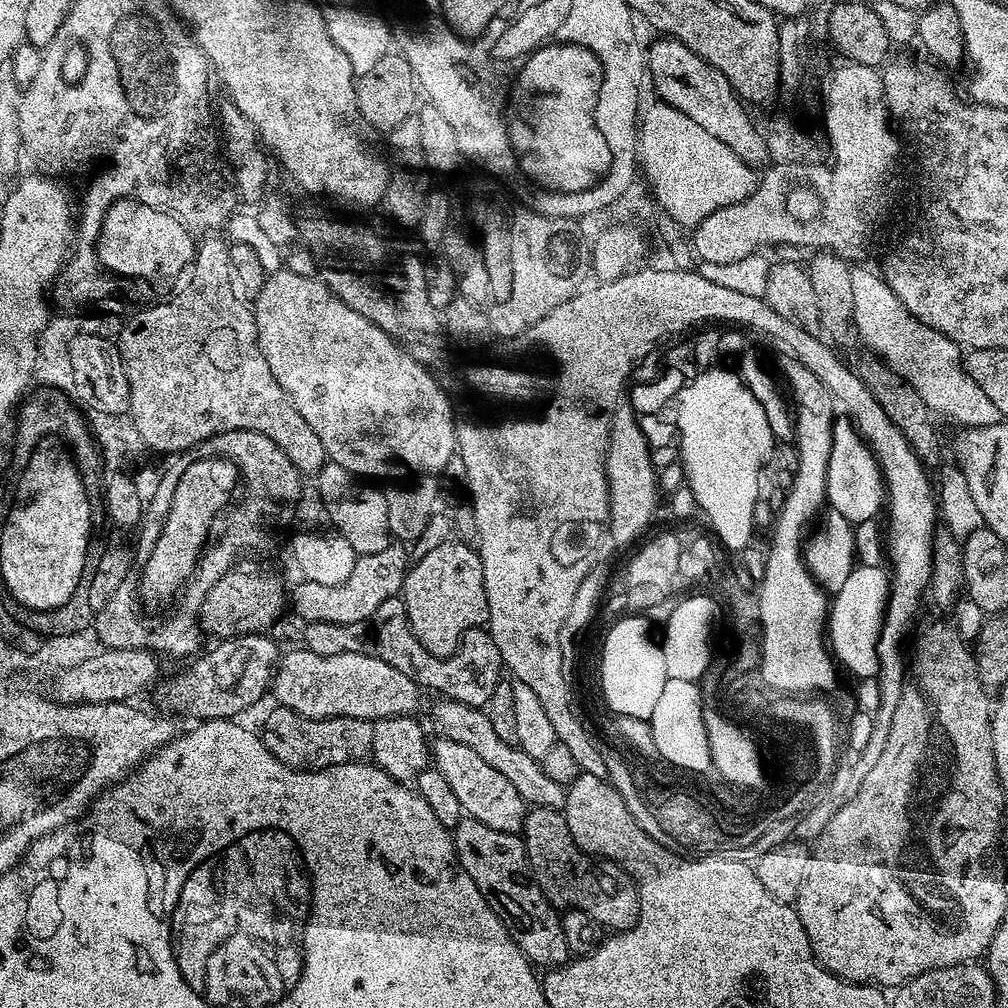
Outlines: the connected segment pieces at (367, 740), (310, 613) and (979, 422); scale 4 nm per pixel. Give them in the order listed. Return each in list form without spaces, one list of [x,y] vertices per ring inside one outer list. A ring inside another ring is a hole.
[[[273,707],[273,712],[264,720],[262,739],[264,744],[286,765],[303,772],[321,772],[330,766],[355,764],[371,753],[374,723],[362,718],[331,716],[330,718],[306,718],[289,708]]]
[[[390,543],[388,548],[377,553],[357,555],[354,570],[347,576],[346,582],[326,586],[305,579],[291,589],[290,608],[297,612],[307,624],[334,624],[337,626],[356,626],[371,621],[372,615],[382,606],[382,602],[401,595],[404,587],[404,575],[410,567],[410,556],[403,552],[401,545]]]
[[[862,266],[853,267],[850,274],[850,289],[853,295],[852,322],[855,335],[864,339],[863,345],[871,348],[876,355],[884,357],[886,363],[920,395],[922,402],[926,402],[928,409],[937,417],[945,416],[946,419],[960,424],[961,429],[994,426],[1001,423],[1002,417],[998,406],[990,402],[990,397],[986,394],[984,387],[974,382],[974,378],[970,378],[970,374],[964,370],[961,360],[962,352],[957,344],[948,336],[935,332],[918,318],[914,318],[914,314],[910,314],[906,306],[902,306],[894,290],[890,290],[890,286],[879,271],[871,272],[868,268],[858,267]]]

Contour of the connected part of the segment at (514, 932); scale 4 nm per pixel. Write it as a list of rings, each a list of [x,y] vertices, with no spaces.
[[[471,818],[461,819],[451,838],[461,868],[470,874],[470,878],[474,878],[474,886],[478,886],[490,910],[494,910],[504,929],[511,934],[512,941],[524,951],[533,965],[551,970],[569,963],[566,934],[560,925],[561,913],[553,908],[532,879],[523,839],[515,832],[490,830],[490,826]]]

